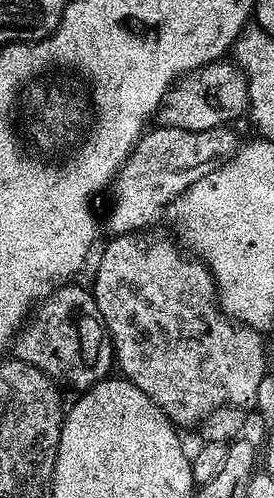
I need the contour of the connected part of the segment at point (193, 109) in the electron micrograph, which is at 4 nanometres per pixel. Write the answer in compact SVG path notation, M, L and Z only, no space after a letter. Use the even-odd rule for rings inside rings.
M217 62L189 72L168 93L159 113L161 125L182 130L210 130L231 125L249 111L248 79L235 63Z

